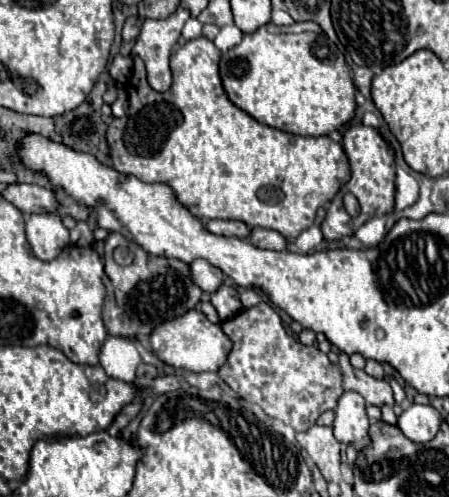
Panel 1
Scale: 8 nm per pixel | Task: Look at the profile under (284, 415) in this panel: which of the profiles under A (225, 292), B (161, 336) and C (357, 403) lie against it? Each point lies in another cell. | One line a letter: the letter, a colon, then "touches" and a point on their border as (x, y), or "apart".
A: touches (231, 317)
B: touches (230, 343)
C: touches (338, 400)

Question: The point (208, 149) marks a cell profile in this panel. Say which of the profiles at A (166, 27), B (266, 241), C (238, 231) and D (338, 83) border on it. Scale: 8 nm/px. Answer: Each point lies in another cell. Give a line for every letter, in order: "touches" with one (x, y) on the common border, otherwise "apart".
A: touches (146, 71)
B: touches (274, 231)
C: touches (229, 219)
D: touches (254, 117)

